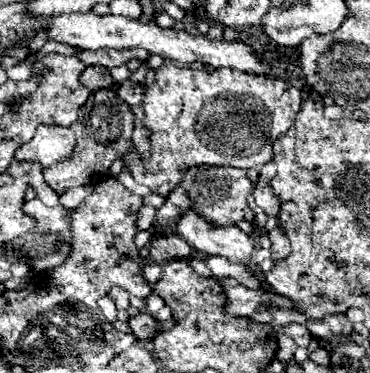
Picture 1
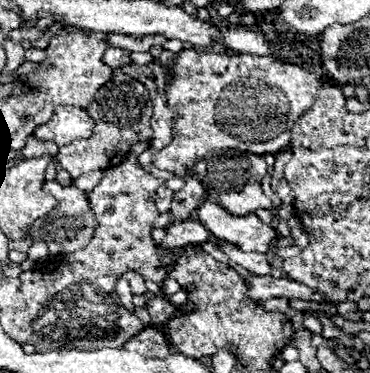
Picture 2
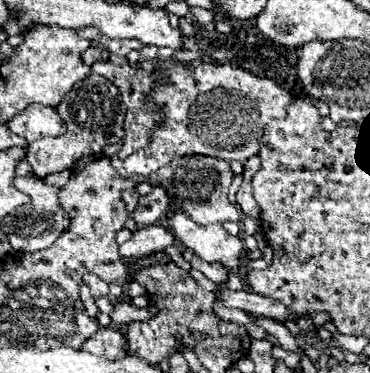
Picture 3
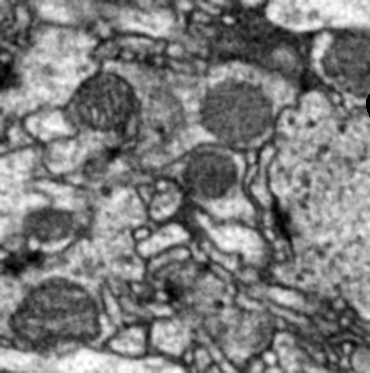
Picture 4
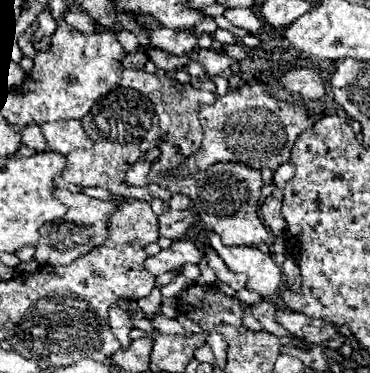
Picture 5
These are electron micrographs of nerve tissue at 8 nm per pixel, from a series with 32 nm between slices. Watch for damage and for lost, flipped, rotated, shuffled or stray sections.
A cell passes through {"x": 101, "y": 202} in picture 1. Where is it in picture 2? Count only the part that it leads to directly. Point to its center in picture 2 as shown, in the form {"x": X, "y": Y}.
{"x": 71, "y": 303}

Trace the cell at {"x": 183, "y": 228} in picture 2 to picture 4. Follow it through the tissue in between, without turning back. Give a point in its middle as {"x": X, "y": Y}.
{"x": 171, "y": 234}

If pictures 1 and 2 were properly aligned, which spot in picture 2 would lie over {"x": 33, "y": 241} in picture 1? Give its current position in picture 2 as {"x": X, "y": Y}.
{"x": 49, "y": 222}

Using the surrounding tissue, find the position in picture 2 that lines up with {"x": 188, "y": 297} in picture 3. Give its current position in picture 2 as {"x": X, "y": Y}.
{"x": 229, "y": 290}

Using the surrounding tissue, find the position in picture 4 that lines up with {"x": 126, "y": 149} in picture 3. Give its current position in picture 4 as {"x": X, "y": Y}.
{"x": 139, "y": 145}

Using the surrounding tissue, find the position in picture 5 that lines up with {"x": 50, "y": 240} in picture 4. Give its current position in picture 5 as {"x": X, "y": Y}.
{"x": 60, "y": 249}

